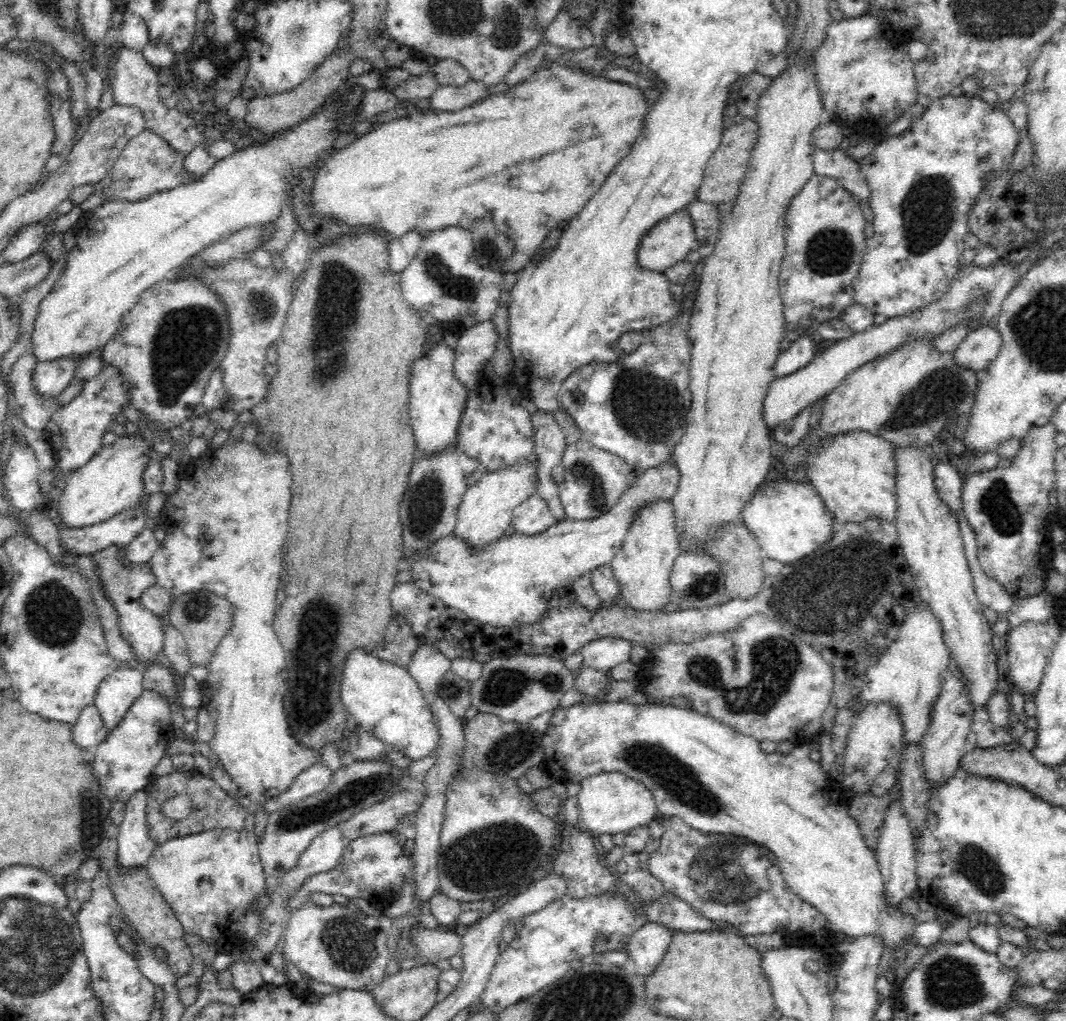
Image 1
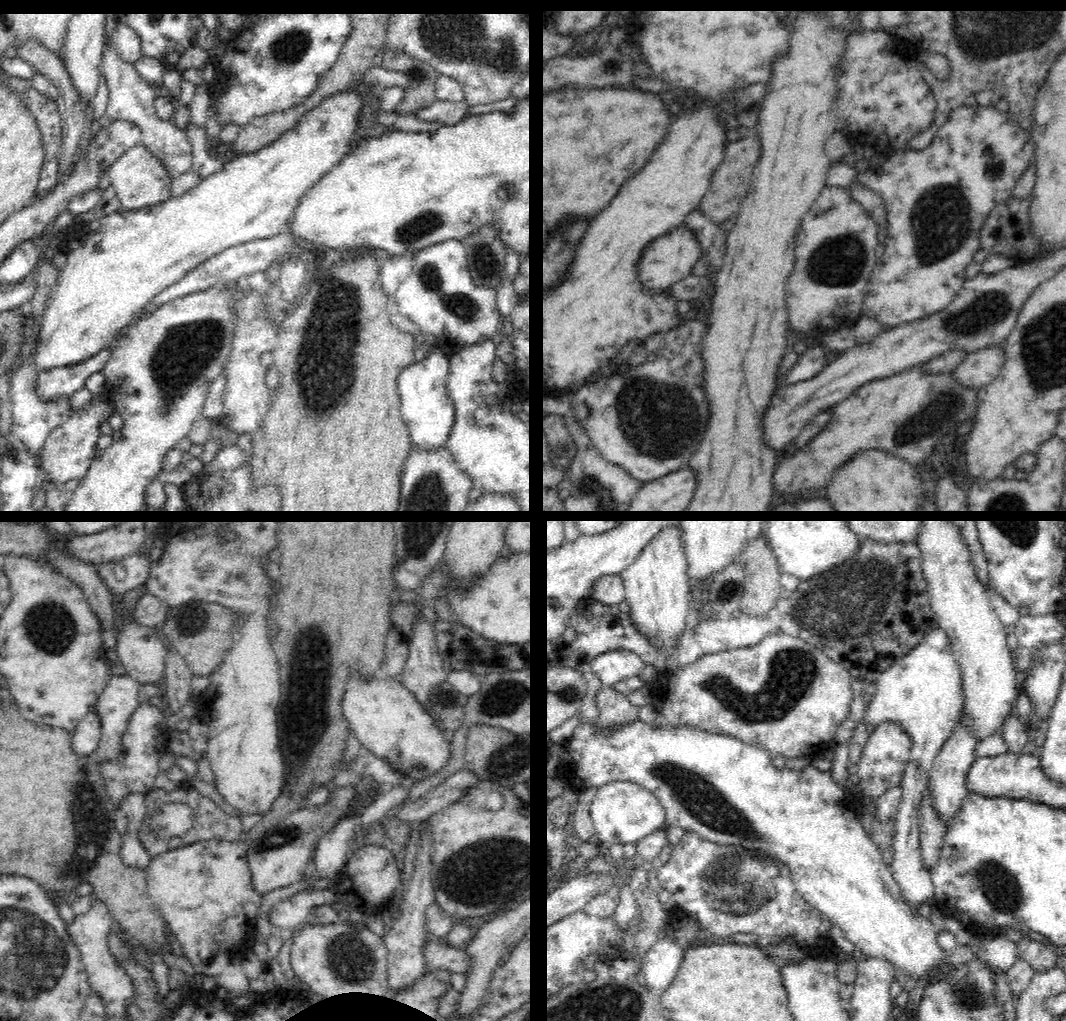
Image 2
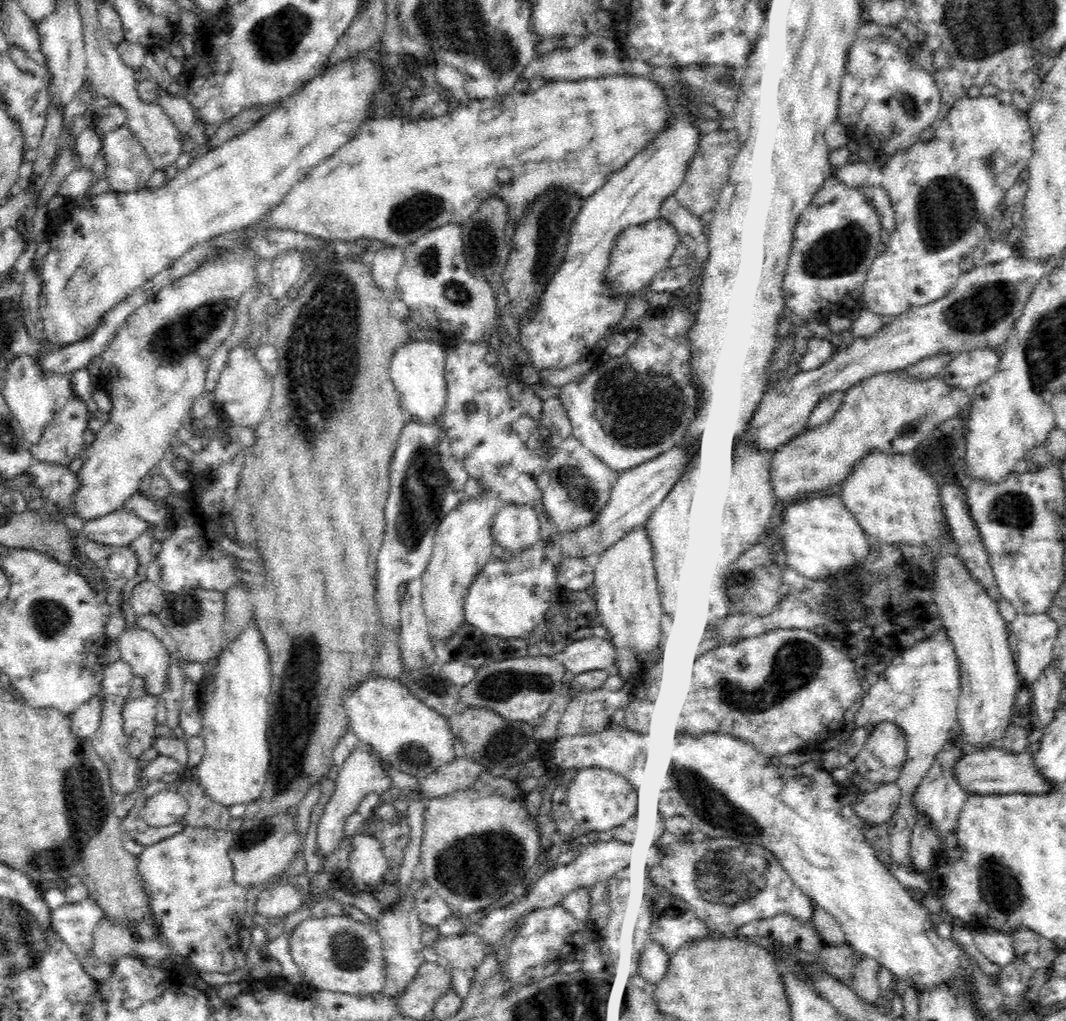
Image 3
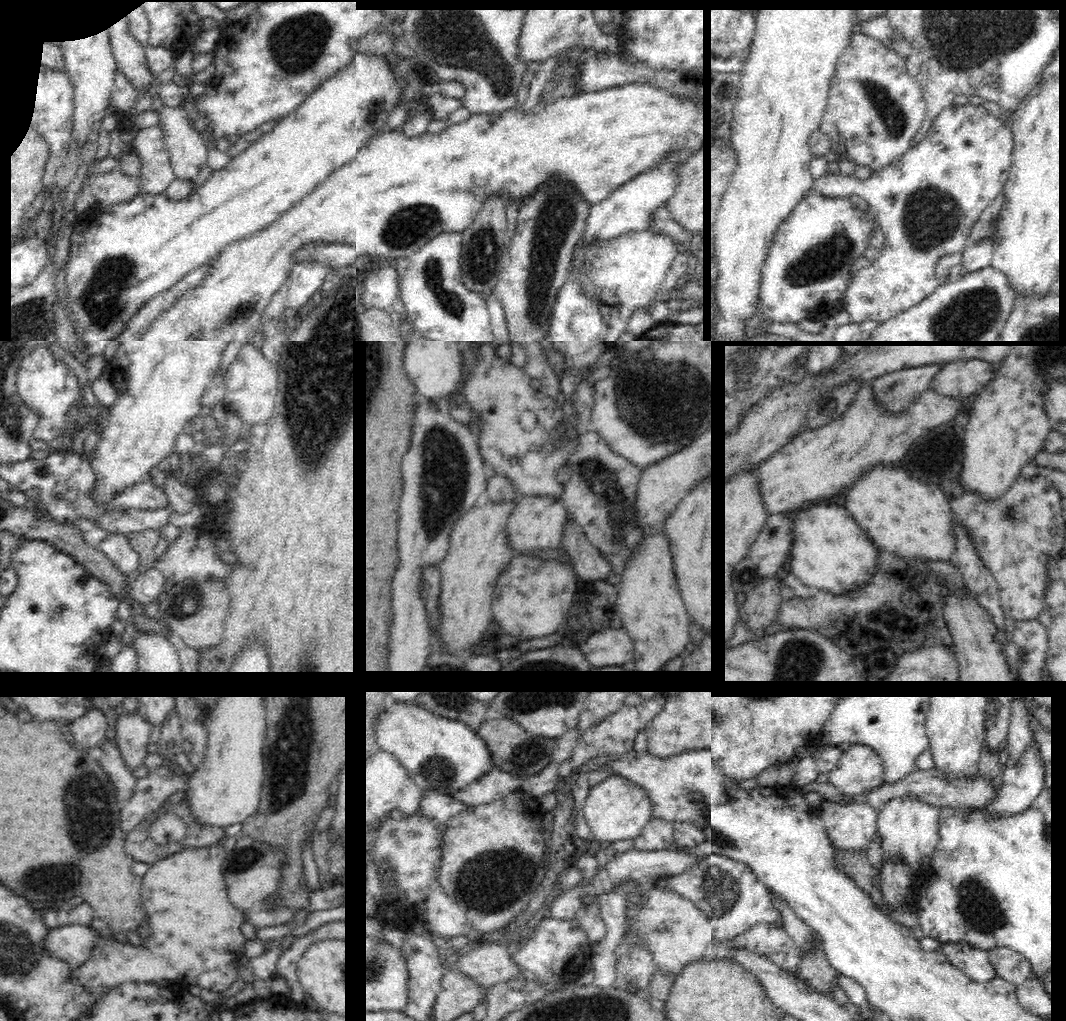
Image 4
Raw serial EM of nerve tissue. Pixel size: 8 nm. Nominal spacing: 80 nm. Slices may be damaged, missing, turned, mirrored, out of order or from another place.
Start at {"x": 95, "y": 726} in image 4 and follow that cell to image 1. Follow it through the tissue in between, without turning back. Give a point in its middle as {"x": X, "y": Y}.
{"x": 89, "y": 732}

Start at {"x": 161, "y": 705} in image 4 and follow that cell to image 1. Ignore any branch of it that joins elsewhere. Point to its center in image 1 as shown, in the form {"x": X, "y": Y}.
{"x": 145, "y": 632}

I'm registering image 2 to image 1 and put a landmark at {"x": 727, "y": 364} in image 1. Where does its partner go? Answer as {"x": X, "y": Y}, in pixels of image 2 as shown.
{"x": 736, "y": 375}

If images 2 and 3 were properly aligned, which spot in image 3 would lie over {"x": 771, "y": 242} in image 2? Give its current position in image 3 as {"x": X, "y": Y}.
{"x": 772, "y": 233}

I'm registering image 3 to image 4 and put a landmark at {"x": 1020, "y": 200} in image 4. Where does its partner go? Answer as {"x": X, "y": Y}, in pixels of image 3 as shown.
{"x": 1038, "y": 193}

